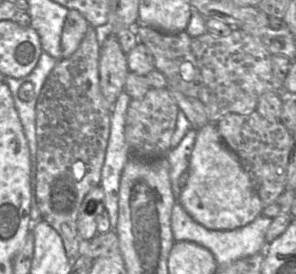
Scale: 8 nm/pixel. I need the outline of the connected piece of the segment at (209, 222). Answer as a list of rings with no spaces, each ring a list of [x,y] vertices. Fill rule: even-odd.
[[[208,123],[197,130],[187,171],[188,180],[181,188],[180,202],[184,210],[205,228],[234,230],[262,214],[265,205],[238,156],[223,142],[216,123]]]

